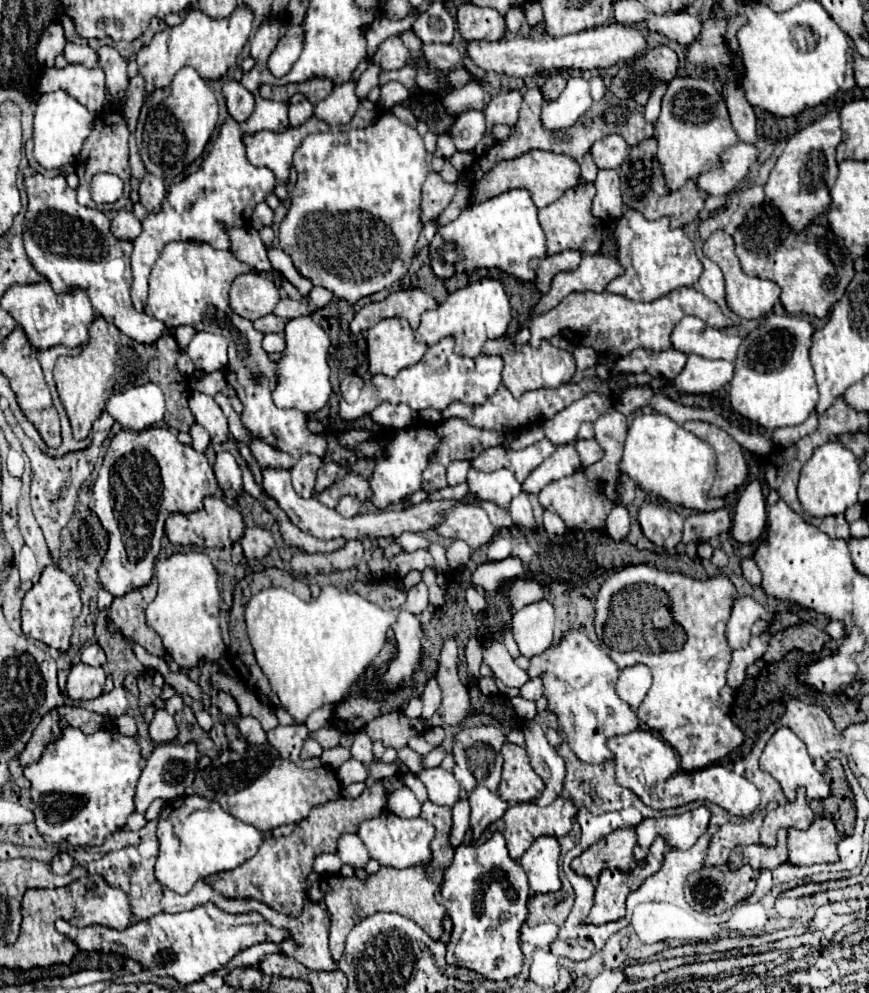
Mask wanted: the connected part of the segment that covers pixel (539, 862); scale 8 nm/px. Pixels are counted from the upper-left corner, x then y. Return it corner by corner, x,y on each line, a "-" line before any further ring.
554,836
536,838
526,854
520,858
520,866
526,870
534,894
558,892
562,888
562,882
558,878
558,860
560,844

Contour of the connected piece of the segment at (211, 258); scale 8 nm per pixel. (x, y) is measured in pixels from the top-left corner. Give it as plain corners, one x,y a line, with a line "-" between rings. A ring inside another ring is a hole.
170,242
152,266
146,314
162,320
170,328
194,326
194,330
222,334
228,340
226,380
236,388
238,398
244,404
242,424
258,434
260,440
290,454
292,458
300,458
302,454
316,454
324,458
328,450
326,428
322,422
300,410
276,408
272,392
276,390
278,368
262,348
264,334
254,330
250,320
242,320
228,306
228,290
234,278
246,272
256,272
256,268
236,260
230,250
212,248
208,242

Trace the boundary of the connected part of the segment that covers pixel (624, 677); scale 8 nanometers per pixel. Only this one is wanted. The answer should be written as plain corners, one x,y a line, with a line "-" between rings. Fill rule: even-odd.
634,664
620,670
618,682
616,682
616,694
624,702
628,702
632,710
636,710
642,704
650,686
652,686
650,668
646,664

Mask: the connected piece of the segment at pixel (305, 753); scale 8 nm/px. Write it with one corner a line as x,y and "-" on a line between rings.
308,738
306,740
306,744
304,744
304,748
302,748
302,754
300,754
300,758
302,760
308,760
308,758
320,758
322,756
322,746
316,742
316,740
312,740
312,738

